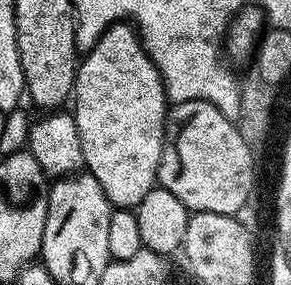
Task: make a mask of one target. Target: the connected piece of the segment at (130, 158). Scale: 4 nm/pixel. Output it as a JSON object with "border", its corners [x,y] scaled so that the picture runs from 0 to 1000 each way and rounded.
{"border":[[[433,77],[388,84],[278,200],[254,277],[247,404],[275,470],[275,526],[289,526],[282,568],[292,600],[330,625],[392,730],[471,733],[495,681],[536,656],[574,389],[557,263],[491,175],[471,109]]]}

